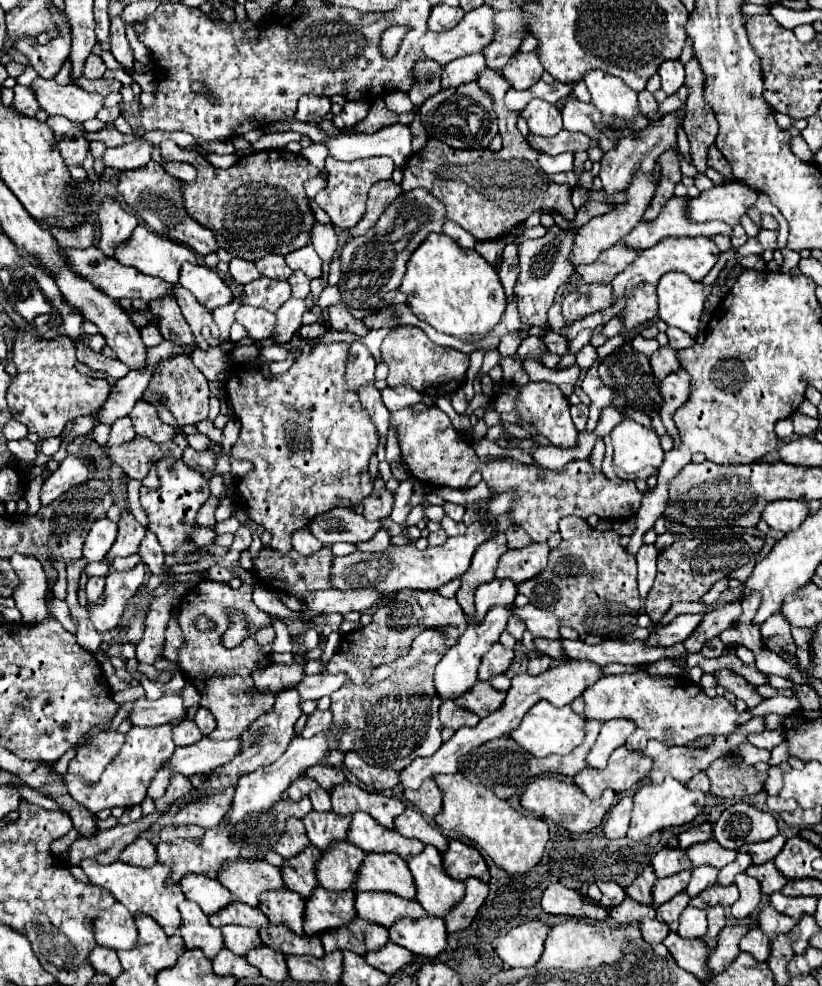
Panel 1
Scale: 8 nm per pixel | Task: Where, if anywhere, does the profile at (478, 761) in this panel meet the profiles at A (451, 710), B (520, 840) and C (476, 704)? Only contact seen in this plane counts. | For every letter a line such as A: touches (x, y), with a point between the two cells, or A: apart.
A: apart
B: touches (482, 785)
C: apart

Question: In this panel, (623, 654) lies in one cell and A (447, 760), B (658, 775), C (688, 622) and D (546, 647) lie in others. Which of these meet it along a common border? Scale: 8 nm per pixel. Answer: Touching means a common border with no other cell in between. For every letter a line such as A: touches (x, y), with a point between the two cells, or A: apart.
A: touches (587, 660)
B: apart
C: touches (659, 646)
D: touches (565, 650)

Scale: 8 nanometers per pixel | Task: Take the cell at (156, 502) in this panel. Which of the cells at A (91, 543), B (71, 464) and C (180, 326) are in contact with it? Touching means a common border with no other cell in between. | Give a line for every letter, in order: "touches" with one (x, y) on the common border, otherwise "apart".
A: apart
B: apart
C: apart

